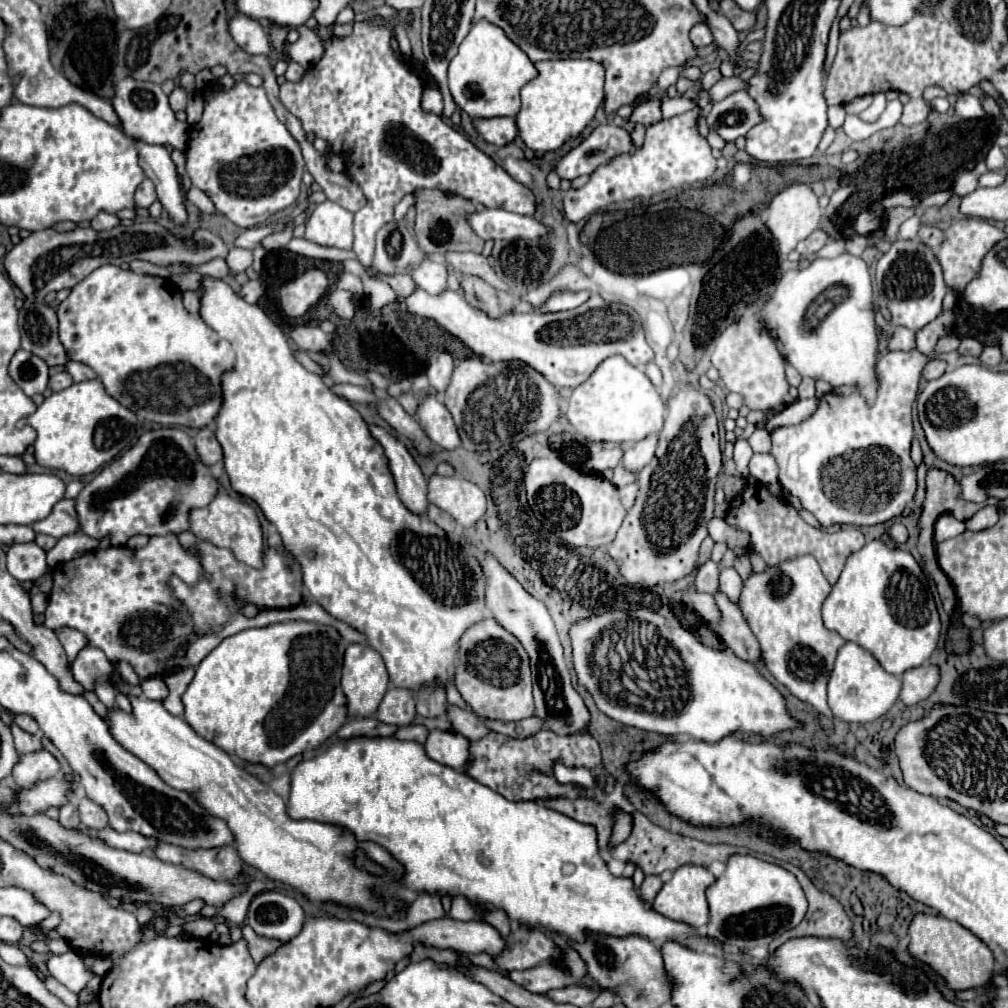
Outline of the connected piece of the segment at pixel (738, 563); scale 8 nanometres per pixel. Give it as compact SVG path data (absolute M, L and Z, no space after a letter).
M747 555L736 557L734 567L742 580L745 580L745 576L749 576L752 570L751 562Z

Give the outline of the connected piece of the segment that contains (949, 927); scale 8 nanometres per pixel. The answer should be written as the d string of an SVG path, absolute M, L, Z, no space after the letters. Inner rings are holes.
M917 914L909 924L909 954L931 966L951 990L967 990L985 986L993 976L995 958L989 946L985 946L973 932L963 928L959 922L953 922L945 916L931 916L931 914Z

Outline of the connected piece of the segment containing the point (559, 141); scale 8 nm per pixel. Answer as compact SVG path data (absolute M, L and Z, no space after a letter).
M545 60L535 64L539 76L521 88L521 110L515 118L519 136L531 150L551 152L561 148L569 138L577 138L583 128L593 120L597 108L603 102L603 76L605 70L599 62L593 60Z

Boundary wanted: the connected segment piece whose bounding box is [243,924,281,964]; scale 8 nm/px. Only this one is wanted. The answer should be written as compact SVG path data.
M249 924L243 926L243 938L247 940L249 954L251 954L251 958L253 958L255 964L259 964L263 958L267 958L269 954L273 954L277 946L281 946L281 942L277 942L277 940L261 938Z

